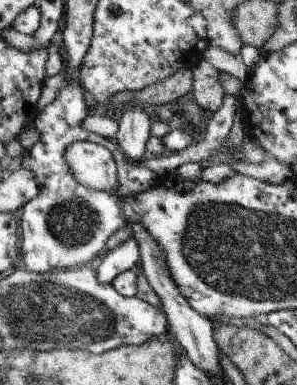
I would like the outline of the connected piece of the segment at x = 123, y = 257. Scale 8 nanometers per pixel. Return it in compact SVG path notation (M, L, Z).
M131 235L119 247L108 250L102 263L97 266L99 281L111 284L120 273L136 269L140 263L140 257L139 245Z

